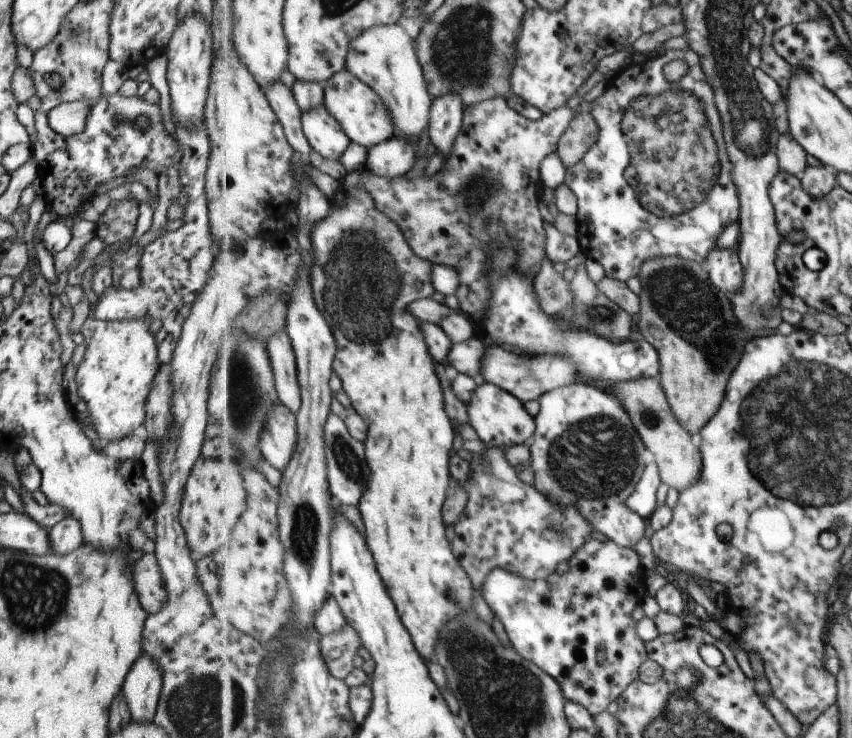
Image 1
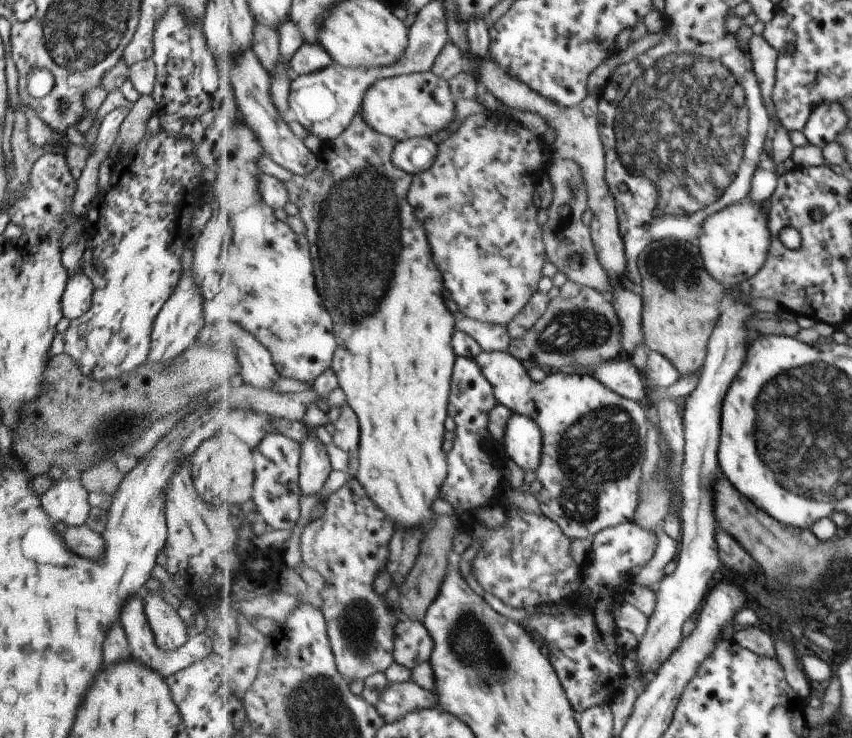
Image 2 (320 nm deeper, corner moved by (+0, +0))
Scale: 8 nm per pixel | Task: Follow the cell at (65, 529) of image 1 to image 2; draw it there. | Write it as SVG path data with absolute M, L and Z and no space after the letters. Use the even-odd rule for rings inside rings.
M72 474L53 484L39 502L53 525L61 522L65 527L79 527L87 521L90 510L87 494L78 475Z

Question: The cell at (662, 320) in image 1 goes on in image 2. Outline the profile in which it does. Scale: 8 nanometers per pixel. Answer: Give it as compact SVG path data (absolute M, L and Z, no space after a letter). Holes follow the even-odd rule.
M653 241L641 254L639 268L644 277L641 295L646 347L665 355L682 376L701 372L730 289L709 274L697 242Z

